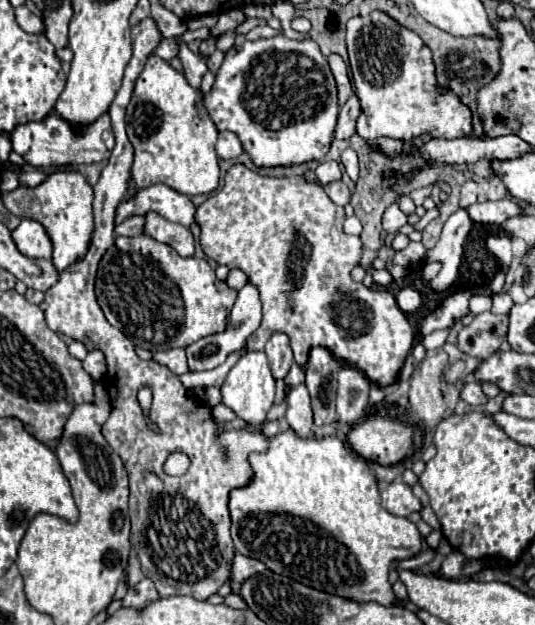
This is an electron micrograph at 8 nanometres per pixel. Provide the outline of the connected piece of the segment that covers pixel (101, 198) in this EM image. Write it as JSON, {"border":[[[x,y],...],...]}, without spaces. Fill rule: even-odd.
{"border":[[[145,18],[131,30],[133,58],[125,68],[123,84],[109,108],[117,144],[109,156],[105,170],[101,172],[99,182],[93,186],[93,240],[83,260],[65,270],[59,276],[59,282],[45,292],[45,320],[53,332],[79,340],[87,350],[101,350],[107,360],[105,384],[111,396],[111,416],[103,426],[103,436],[109,446],[121,456],[129,472],[131,488],[131,554],[125,568],[127,588],[135,586],[143,578],[151,578],[161,598],[191,596],[195,600],[207,600],[229,580],[231,574],[231,560],[235,550],[229,536],[229,492],[237,486],[245,486],[251,480],[253,474],[247,462],[247,454],[265,452],[267,438],[263,438],[261,432],[249,430],[235,430],[233,434],[215,432],[211,408],[205,406],[201,400],[197,402],[193,396],[189,396],[179,378],[167,366],[155,360],[143,362],[135,354],[133,342],[107,322],[95,298],[97,266],[101,256],[115,242],[115,208],[121,204],[127,192],[127,180],[131,176],[133,146],[129,144],[125,134],[125,108],[131,100],[133,86],[143,72],[147,56],[157,48],[161,38],[163,36],[153,18]],[[143,386],[149,386],[153,392],[149,416],[151,422],[159,426],[159,434],[151,432],[151,428],[147,426],[147,416],[139,406],[137,392]],[[175,450],[183,450],[191,456],[191,468],[179,478],[171,478],[163,472],[165,458]]]}

